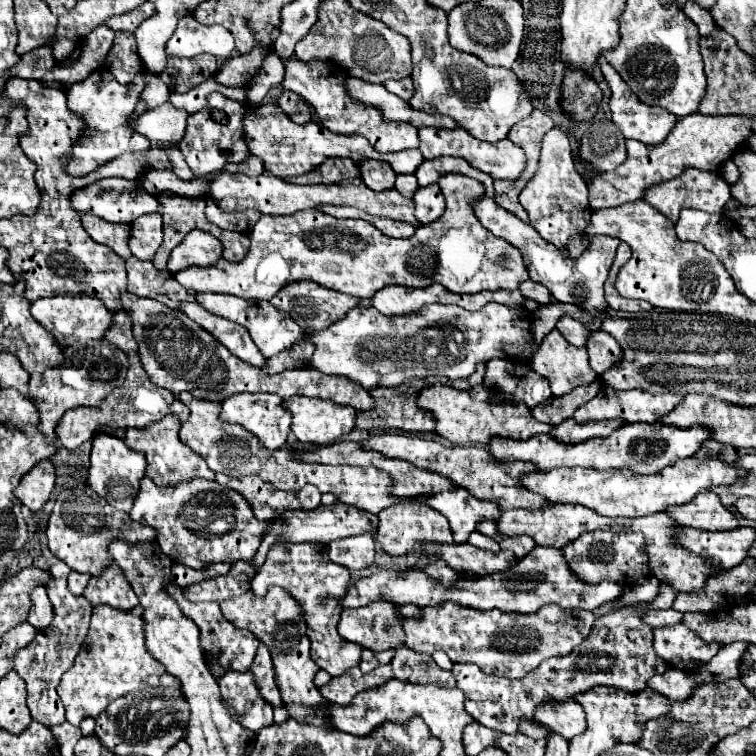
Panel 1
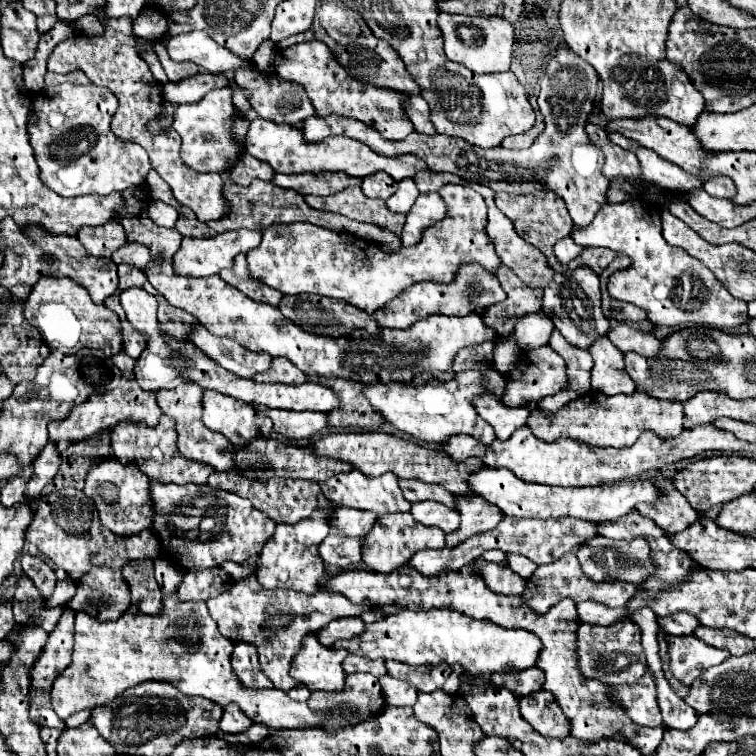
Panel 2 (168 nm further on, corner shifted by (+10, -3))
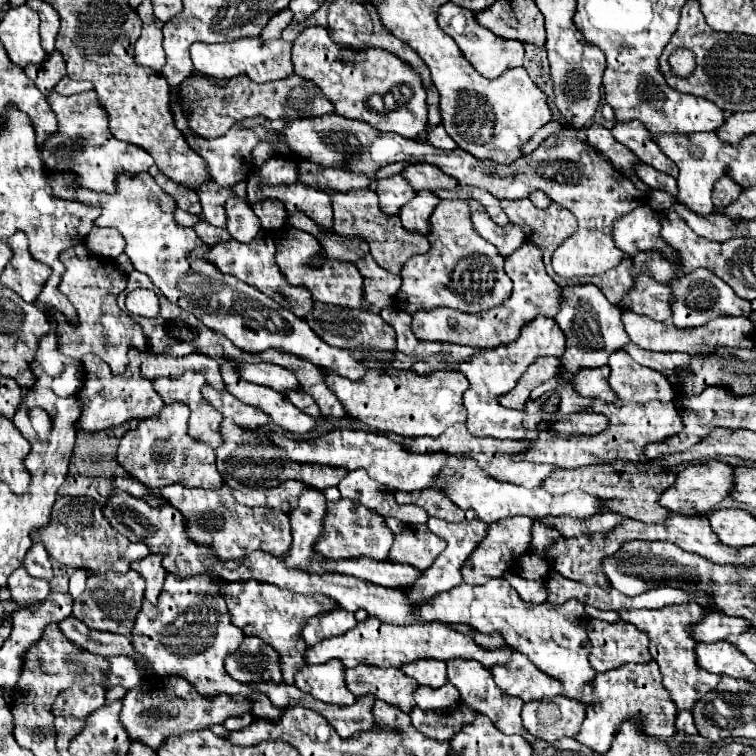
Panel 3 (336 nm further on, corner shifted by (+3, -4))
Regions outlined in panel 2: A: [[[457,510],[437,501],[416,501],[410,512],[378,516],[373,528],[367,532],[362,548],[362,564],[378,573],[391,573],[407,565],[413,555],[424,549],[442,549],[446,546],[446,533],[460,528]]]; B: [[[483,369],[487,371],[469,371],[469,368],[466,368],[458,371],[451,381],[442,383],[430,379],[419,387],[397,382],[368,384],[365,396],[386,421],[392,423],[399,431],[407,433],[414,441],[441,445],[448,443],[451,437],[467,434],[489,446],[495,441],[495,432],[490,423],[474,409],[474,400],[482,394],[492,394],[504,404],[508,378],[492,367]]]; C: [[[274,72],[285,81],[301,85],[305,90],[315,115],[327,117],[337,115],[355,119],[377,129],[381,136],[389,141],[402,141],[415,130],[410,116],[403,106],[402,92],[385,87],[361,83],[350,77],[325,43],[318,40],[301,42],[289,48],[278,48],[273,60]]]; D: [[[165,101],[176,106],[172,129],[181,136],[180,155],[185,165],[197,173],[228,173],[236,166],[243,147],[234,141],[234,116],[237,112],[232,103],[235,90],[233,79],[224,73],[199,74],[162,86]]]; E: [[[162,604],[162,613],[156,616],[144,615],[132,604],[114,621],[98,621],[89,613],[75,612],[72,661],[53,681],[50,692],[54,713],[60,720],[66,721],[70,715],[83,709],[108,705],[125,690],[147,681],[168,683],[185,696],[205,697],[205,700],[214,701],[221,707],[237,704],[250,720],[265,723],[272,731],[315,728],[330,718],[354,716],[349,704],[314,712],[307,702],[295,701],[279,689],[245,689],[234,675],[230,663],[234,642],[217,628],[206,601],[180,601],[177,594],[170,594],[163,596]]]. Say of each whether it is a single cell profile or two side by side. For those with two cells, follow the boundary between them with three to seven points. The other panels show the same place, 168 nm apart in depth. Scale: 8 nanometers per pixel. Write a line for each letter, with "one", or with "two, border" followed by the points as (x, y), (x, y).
A: two, border (410, 512), (417, 521), (426, 525), (435, 525), (445, 533)
B: one
C: one
D: two, border (232, 85), (209, 90), (195, 102), (176, 106)
E: one

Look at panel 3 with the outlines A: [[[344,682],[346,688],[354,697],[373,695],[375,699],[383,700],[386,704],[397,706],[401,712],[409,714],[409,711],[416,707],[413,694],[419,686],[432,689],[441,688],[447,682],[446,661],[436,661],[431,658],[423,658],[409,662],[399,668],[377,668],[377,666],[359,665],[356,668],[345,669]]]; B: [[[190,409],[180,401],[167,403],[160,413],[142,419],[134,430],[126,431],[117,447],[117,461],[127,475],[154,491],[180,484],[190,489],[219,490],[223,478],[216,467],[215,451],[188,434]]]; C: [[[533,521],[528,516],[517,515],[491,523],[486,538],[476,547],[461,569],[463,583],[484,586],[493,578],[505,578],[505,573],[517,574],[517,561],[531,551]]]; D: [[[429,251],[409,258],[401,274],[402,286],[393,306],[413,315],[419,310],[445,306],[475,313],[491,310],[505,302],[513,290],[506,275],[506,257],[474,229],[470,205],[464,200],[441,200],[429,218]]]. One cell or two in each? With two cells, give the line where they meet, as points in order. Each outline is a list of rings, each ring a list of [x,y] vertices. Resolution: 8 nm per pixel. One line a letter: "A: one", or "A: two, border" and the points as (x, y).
A: two, border (401, 668), (409, 677), (421, 685)
B: one
C: one
D: one

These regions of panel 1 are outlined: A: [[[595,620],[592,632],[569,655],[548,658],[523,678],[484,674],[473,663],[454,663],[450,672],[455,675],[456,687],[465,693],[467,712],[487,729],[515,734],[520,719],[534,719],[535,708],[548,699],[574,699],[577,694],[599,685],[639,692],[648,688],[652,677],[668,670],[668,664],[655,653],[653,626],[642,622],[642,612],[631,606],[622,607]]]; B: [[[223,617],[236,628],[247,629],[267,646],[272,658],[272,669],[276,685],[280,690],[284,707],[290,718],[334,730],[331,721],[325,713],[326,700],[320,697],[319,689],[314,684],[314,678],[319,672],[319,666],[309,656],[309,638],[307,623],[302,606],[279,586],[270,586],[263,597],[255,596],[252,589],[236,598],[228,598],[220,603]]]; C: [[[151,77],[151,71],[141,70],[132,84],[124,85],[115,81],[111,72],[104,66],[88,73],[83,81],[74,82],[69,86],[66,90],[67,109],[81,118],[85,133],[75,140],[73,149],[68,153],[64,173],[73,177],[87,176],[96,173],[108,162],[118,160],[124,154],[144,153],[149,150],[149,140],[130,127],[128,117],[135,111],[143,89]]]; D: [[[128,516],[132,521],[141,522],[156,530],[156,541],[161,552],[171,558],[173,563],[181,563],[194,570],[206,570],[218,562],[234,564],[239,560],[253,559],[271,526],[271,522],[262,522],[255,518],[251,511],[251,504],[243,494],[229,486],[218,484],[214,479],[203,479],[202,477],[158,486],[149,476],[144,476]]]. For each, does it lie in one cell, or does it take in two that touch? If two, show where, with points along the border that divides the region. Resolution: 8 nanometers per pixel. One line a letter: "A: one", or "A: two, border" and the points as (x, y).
A: one
B: one
C: one
D: one

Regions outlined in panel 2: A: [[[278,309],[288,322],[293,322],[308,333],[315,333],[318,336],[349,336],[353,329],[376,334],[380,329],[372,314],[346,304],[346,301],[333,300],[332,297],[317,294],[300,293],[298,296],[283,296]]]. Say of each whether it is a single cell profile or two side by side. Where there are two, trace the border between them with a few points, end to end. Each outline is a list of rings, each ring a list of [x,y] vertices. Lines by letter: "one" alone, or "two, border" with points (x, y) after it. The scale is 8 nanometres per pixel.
A: one

